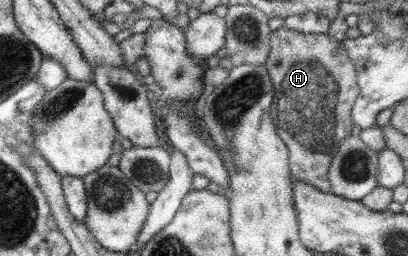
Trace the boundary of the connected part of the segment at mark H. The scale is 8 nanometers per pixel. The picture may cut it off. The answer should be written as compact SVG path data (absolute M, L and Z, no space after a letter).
M283 25L270 31L268 37L270 49L263 65L274 88L269 118L275 126L277 136L285 144L290 176L299 183L307 183L319 191L329 193L328 168L339 144L350 136L353 128L350 113L359 94L354 64L347 56L342 41L333 39L326 32L302 33Z

